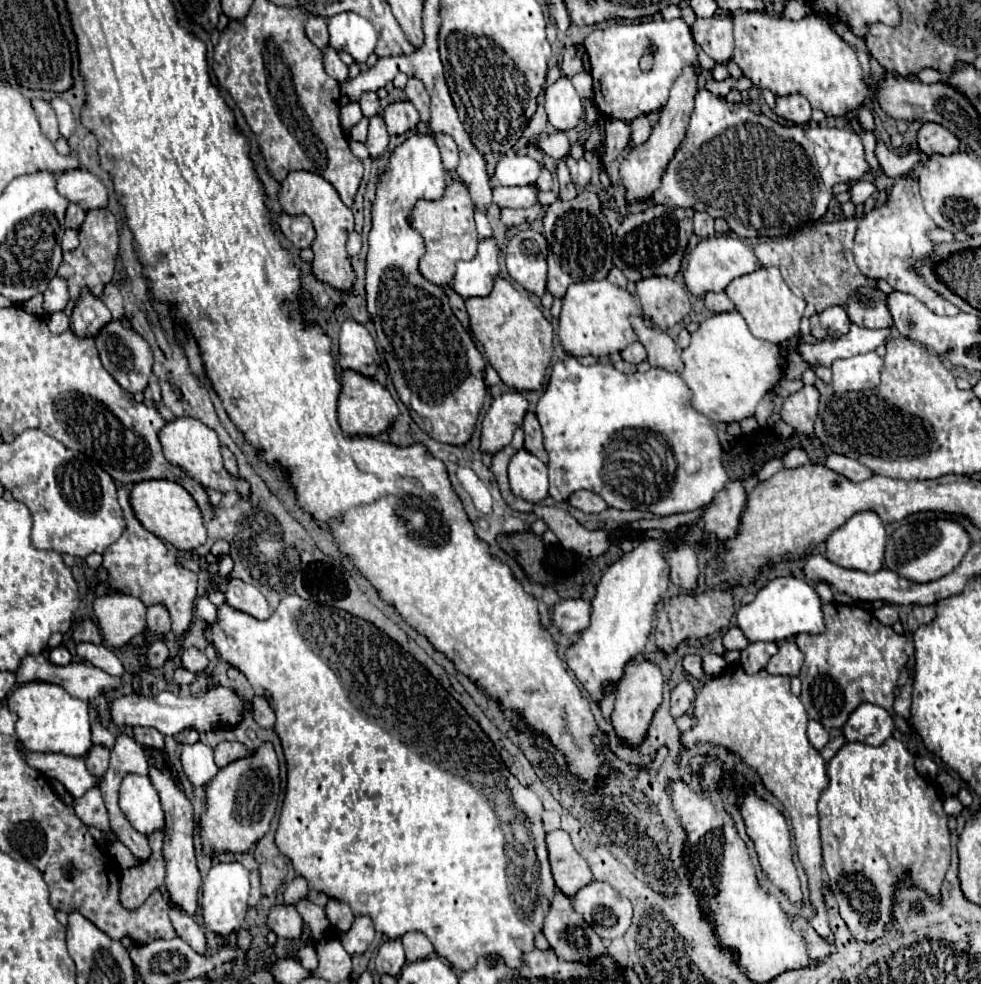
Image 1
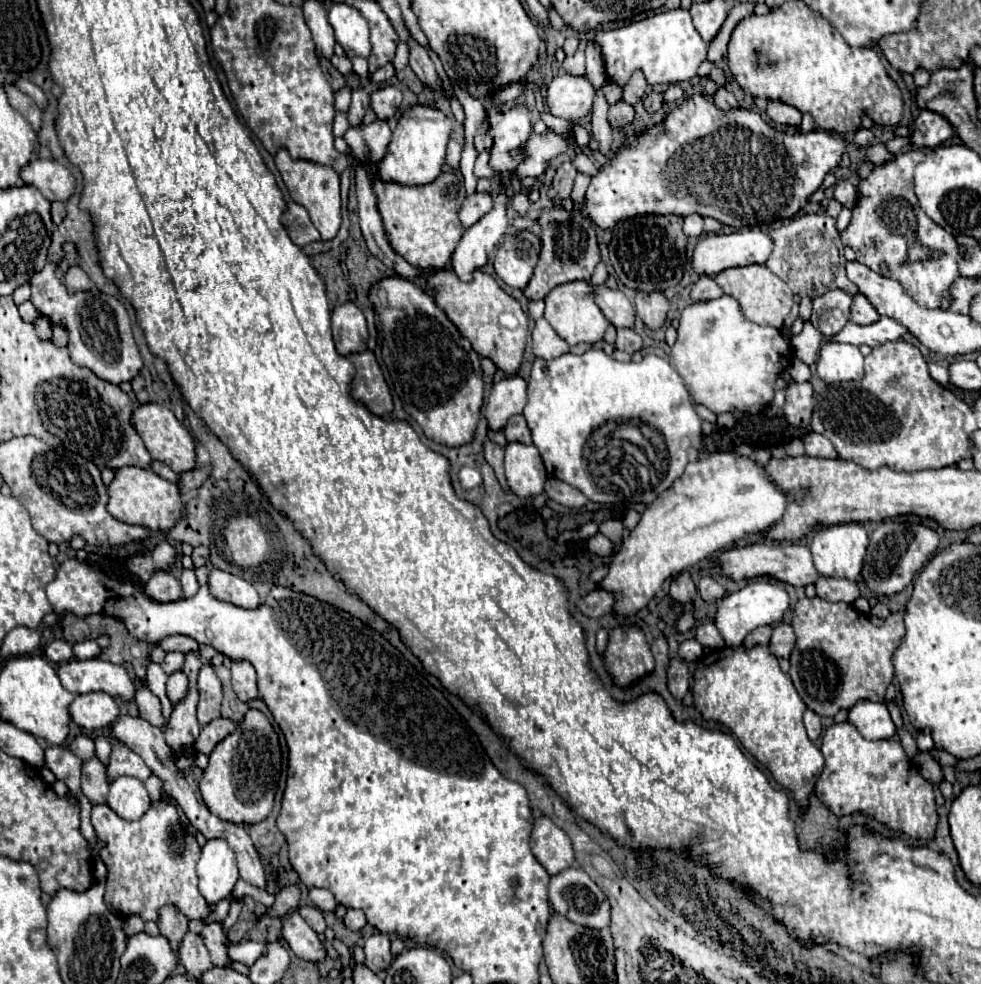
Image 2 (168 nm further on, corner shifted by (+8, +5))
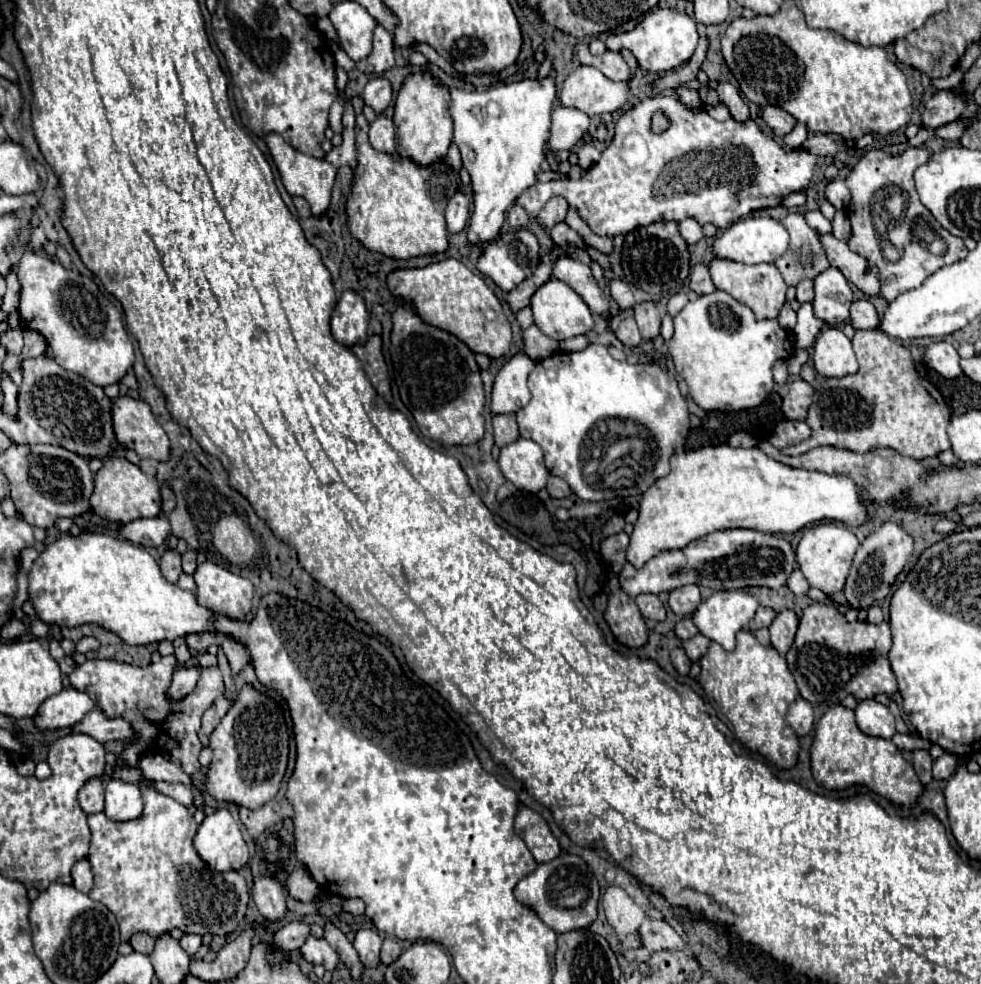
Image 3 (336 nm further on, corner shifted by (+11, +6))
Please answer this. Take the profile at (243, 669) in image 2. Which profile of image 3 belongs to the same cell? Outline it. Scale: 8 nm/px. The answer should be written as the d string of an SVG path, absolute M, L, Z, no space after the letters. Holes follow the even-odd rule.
M223 638L221 648L223 648L223 652L225 652L225 656L227 656L229 664L231 664L233 676L237 676L249 664L249 654L247 654L245 646L235 642L233 638Z

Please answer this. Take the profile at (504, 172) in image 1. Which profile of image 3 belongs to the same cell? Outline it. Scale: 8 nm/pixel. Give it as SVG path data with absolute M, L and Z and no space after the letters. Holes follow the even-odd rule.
M557 106L551 114L551 134L549 134L549 152L571 150L581 142L583 134L589 128L589 116L575 110Z

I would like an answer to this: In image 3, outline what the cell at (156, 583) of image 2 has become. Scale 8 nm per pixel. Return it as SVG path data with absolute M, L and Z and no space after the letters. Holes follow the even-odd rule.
M167 550L167 552L163 554L159 566L161 566L163 578L165 578L167 582L171 582L171 584L175 584L175 582L179 580L179 574L183 572L183 570L181 570L181 556L179 556L175 550Z

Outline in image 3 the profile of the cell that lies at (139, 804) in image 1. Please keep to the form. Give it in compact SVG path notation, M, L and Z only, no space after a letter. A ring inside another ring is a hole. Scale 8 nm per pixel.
M109 780L105 790L105 814L111 820L133 820L143 812L141 792L135 784L125 780Z

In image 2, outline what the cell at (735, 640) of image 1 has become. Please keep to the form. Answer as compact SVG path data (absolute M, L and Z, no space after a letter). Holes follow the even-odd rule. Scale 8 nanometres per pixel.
M702 623L698 629L696 629L696 641L710 647L710 649L716 649L716 647L724 647L724 641L720 639L720 633L716 631L714 623Z

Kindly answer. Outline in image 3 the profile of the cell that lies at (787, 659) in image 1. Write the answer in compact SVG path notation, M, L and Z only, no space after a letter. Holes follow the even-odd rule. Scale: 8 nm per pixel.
M791 610L779 612L775 616L773 624L769 626L769 632L771 632L771 644L779 654L785 656L785 652L791 648L797 632L797 624L799 624L799 616Z

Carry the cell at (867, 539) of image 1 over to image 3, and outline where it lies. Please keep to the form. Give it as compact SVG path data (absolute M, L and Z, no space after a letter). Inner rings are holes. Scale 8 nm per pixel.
M835 522L815 524L815 526L805 528L805 532L803 532L803 538L795 550L797 564L799 564L801 572L805 574L809 586L819 588L827 596L833 596L833 594L841 592L845 586L845 580L849 576L849 566L853 562L857 546L859 546L859 540L849 528L835 524Z

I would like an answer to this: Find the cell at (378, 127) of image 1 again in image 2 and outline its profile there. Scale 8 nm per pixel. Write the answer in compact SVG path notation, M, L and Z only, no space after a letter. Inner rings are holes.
M376 119L374 123L369 125L361 125L358 129L348 129L344 139L350 145L352 153L359 153L359 159L363 163L380 163L386 147L390 143L392 131L388 127L386 121Z

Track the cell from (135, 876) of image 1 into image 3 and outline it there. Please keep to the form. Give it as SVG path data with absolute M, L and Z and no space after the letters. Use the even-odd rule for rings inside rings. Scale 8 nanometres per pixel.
M221 696L221 698L217 698L215 704L203 714L203 726L201 726L201 732L199 732L199 740L201 740L203 746L209 746L209 736L211 736L211 732L217 728L217 724L221 722L221 718L227 714L229 706L231 706L231 702L229 702L225 696Z

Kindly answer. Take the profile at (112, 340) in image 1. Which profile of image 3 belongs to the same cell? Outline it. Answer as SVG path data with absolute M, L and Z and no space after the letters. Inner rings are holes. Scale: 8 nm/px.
M31 250L21 258L17 278L21 282L21 318L27 328L43 334L59 366L85 376L97 386L117 384L125 376L135 362L133 344L123 326L121 312L91 278L81 276L77 270L65 270L57 260L43 258Z

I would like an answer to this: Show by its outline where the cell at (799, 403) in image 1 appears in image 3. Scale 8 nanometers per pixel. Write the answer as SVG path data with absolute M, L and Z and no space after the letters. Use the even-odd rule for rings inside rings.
M793 380L789 382L789 390L783 398L781 410L789 420L805 420L811 400L813 400L813 388L805 380Z

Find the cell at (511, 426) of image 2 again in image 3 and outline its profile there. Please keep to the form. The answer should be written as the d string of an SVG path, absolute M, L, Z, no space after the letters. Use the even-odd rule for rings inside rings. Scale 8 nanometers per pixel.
M499 414L493 416L493 430L495 430L495 444L507 446L509 442L515 442L519 436L519 428L515 422L515 414Z

